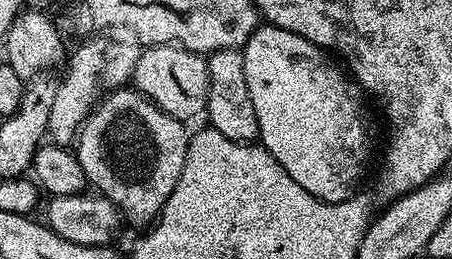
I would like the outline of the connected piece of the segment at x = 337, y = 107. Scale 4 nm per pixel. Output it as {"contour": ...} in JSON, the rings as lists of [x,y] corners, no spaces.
{"contour":[[[271,25],[257,27],[243,47],[242,54],[246,65],[246,89],[250,93],[250,101],[254,101],[254,117],[258,117],[259,142],[276,158],[278,165],[282,165],[282,169],[286,169],[286,173],[290,173],[290,177],[294,177],[297,185],[306,189],[306,193],[310,193],[327,203],[341,203],[352,198],[353,195],[357,194],[356,182],[363,177],[364,162],[368,159],[368,127],[364,124],[364,107],[360,104],[361,88],[349,78],[343,66],[340,66],[341,68],[335,67],[328,60],[331,58],[329,52],[325,51],[324,48],[316,47],[310,41],[306,41],[306,37],[298,37],[298,33],[290,33],[281,27]]]}

